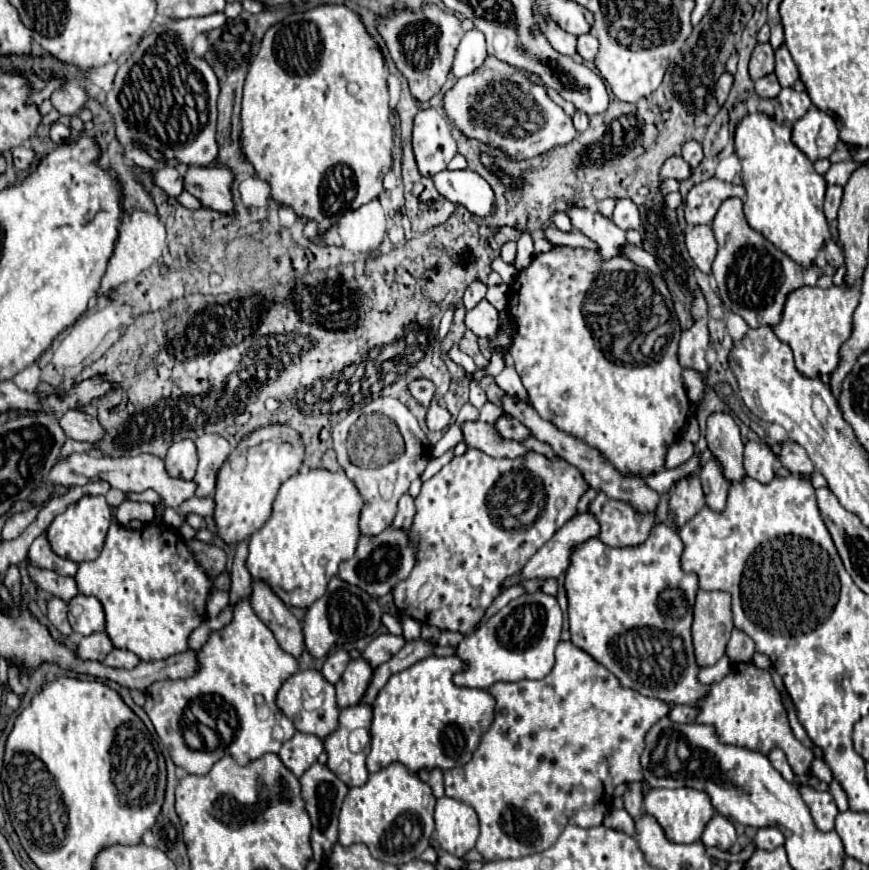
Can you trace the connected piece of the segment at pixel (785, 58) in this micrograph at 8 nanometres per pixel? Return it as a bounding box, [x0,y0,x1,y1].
[775,45,799,87]

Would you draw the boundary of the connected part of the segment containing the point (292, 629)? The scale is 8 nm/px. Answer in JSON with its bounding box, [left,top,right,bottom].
[251,581,305,657]

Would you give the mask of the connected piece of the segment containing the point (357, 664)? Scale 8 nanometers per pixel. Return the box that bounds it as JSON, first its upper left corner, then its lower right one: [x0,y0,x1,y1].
[335,659,373,707]

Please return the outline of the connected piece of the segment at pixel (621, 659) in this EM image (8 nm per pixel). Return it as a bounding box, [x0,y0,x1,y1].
[565,523,813,773]

